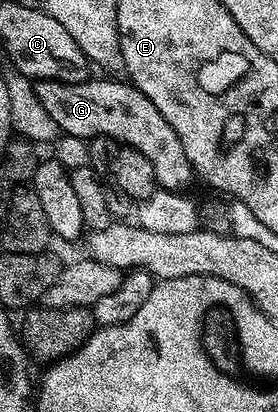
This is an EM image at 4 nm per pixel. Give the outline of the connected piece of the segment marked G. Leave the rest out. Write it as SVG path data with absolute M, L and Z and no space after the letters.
M38 80L36 87L39 103L47 107L47 115L55 119L58 130L64 136L86 139L110 137L122 146L139 151L151 159L151 167L160 188L188 190L188 185L195 181L195 174L193 165L187 159L187 151L183 151L183 143L179 143L179 135L175 135L171 123L159 115L159 107L155 107L155 103L151 103L143 91L139 91L132 83L121 81Z

